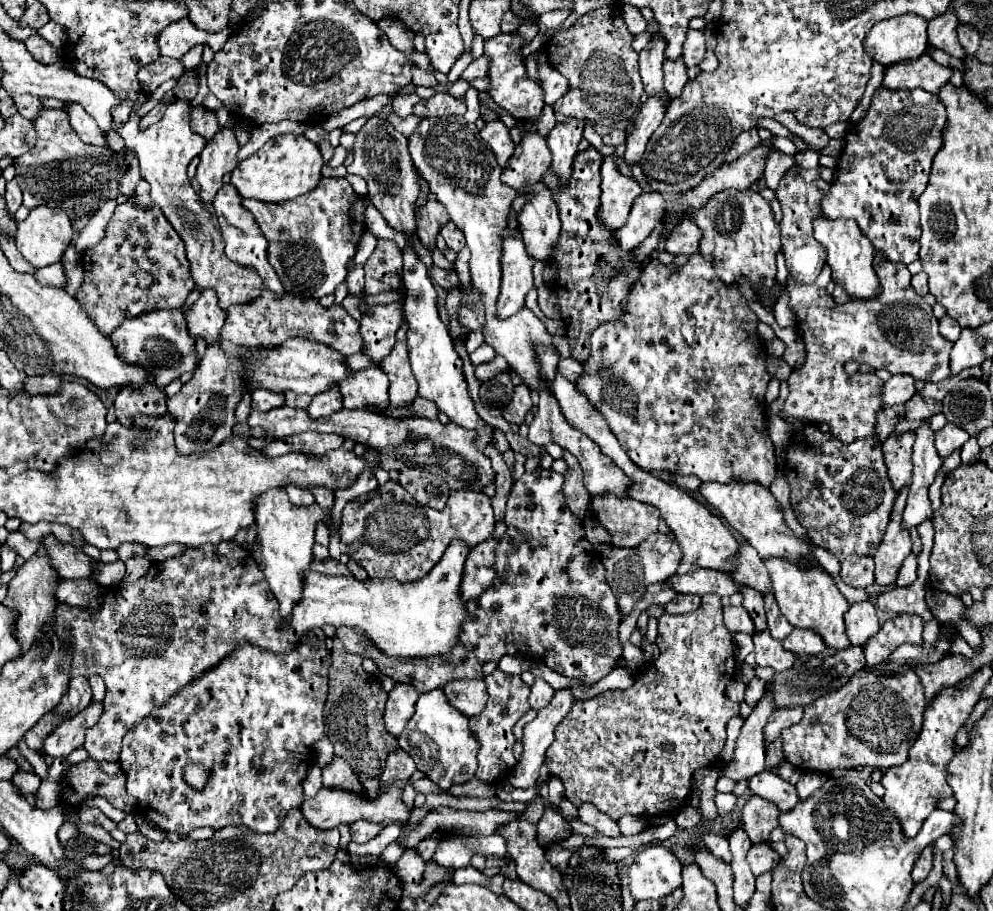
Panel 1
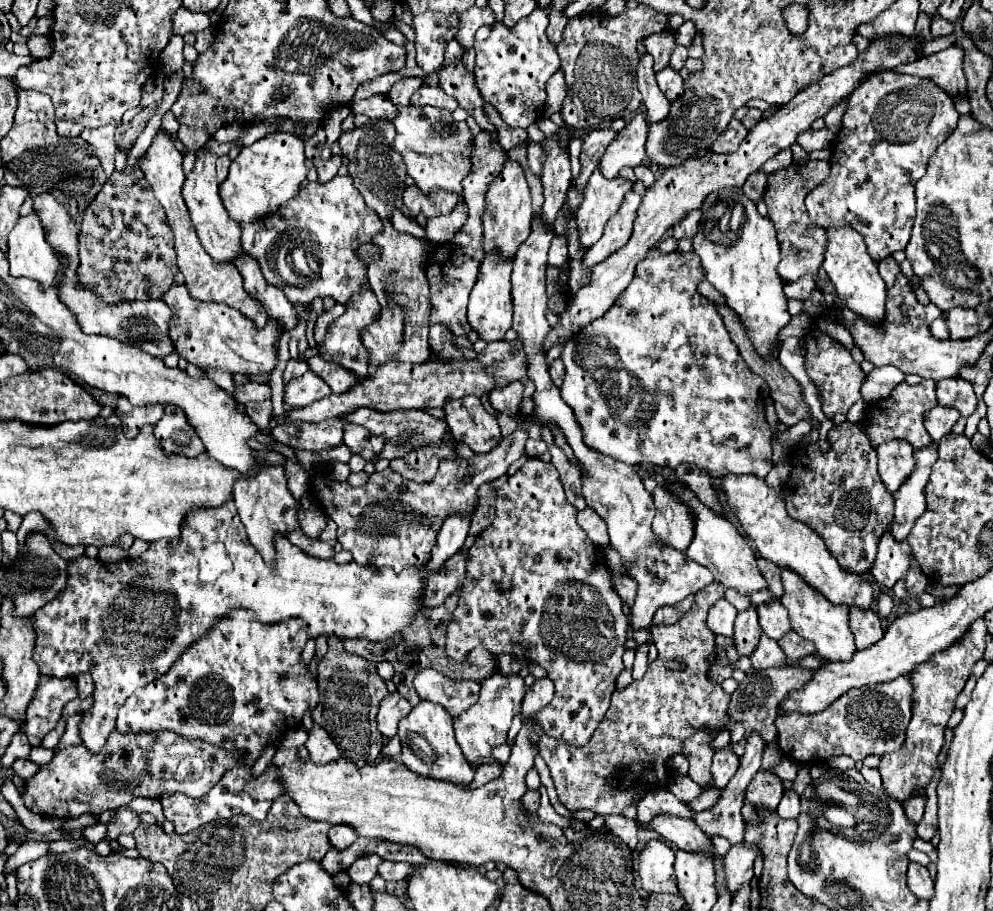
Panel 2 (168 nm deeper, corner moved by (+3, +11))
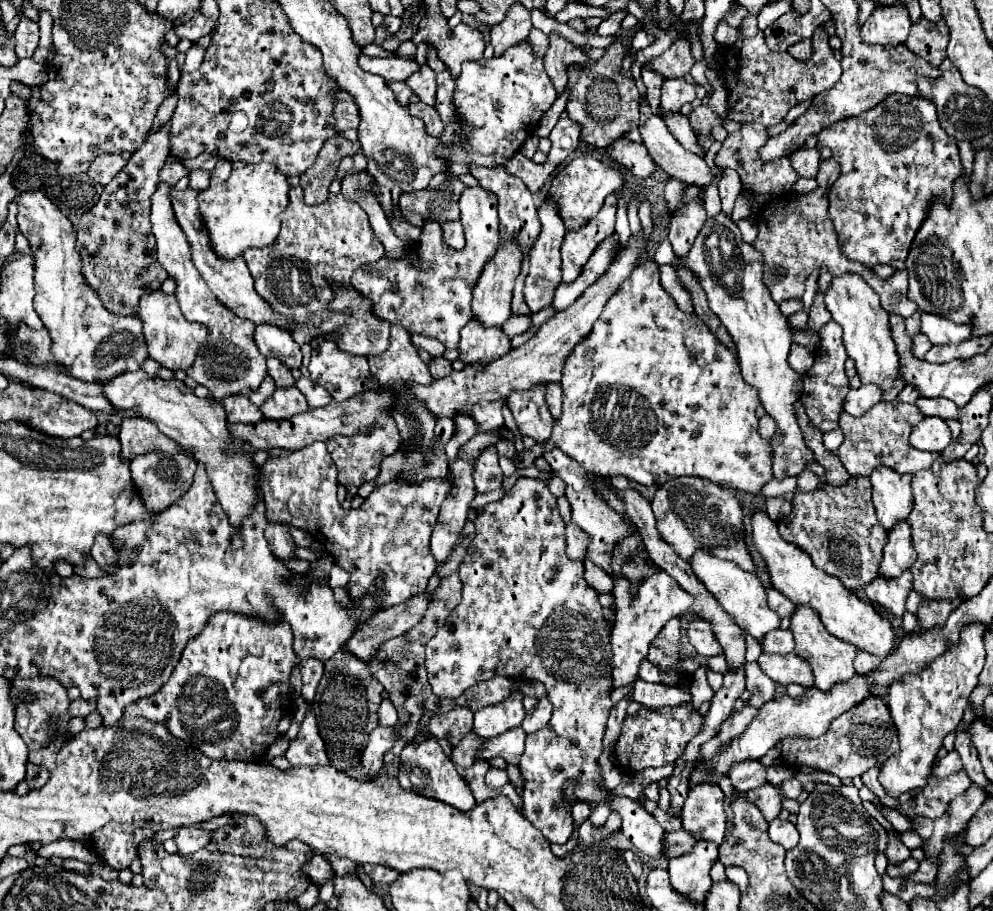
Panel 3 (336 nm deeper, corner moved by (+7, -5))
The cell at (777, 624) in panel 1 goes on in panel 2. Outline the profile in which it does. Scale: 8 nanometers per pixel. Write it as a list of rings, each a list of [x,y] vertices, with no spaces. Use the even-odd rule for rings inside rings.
[[[778,598],[758,604],[758,618],[762,632],[774,640],[780,640],[786,632],[790,632],[790,620],[788,620],[788,610],[780,604]]]

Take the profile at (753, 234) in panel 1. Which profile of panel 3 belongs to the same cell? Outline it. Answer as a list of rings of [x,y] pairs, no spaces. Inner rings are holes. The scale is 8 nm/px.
[[[720,212],[718,216],[706,220],[700,234],[696,236],[692,250],[680,260],[680,264],[688,264],[688,268],[692,268],[692,272],[700,276],[700,284],[704,284],[710,310],[720,318],[734,340],[744,382],[758,390],[760,404],[764,406],[766,414],[776,422],[776,434],[770,440],[774,478],[782,480],[788,476],[798,476],[806,468],[806,464],[814,462],[814,454],[804,442],[794,410],[794,402],[798,402],[800,398],[802,378],[788,366],[792,336],[786,316],[768,296],[768,288],[764,288],[764,262],[760,252],[756,252],[752,244],[746,244],[740,238],[738,226]]]

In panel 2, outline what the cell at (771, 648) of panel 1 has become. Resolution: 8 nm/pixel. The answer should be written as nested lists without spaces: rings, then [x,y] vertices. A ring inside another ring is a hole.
[[[762,634],[756,650],[750,654],[750,662],[752,662],[754,670],[764,670],[764,668],[770,668],[770,666],[784,666],[786,664],[786,656],[780,650],[776,640],[772,640],[766,634]]]

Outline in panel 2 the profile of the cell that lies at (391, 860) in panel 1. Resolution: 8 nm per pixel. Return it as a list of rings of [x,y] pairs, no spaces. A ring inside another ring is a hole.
[[[372,854],[368,858],[360,858],[356,860],[346,872],[350,874],[350,880],[354,884],[370,884],[370,880],[378,874],[378,866],[382,864],[384,860],[378,856],[378,854]]]

